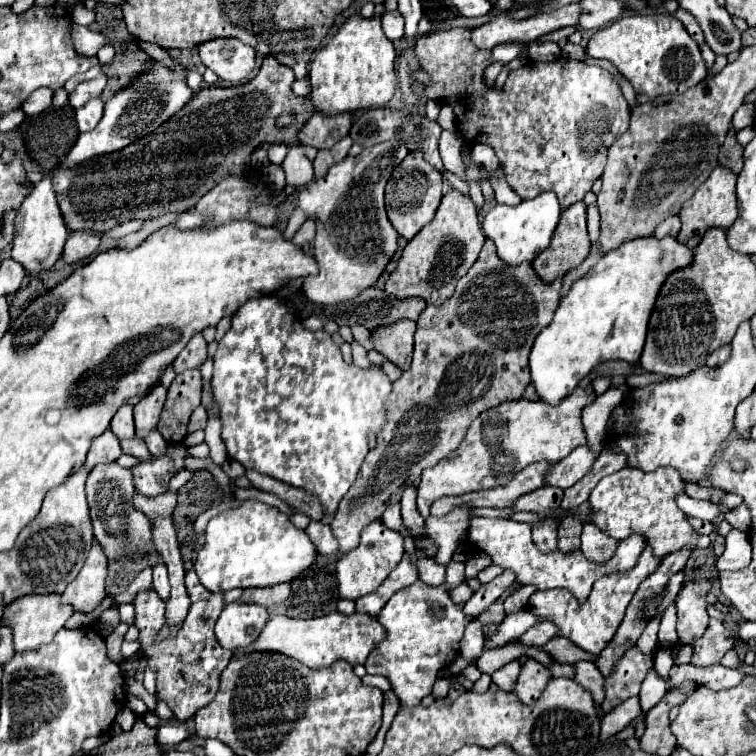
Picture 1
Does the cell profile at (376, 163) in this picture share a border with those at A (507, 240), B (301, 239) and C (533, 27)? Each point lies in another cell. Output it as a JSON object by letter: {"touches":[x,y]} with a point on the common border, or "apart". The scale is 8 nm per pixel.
{"A":"apart","B":{"touches":[314,228]},"C":"apart"}

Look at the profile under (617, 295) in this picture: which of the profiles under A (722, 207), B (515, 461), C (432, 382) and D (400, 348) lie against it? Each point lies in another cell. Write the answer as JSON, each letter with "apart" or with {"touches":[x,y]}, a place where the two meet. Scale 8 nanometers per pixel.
{"A":{"touches":[683,243]},"B":{"touches":[560,402]},"C":{"touches":[534,340]},"D":"apart"}

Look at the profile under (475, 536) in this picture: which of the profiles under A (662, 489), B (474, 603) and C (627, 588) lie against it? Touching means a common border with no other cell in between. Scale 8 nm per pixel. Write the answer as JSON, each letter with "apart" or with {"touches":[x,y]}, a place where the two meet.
{"A":{"touches":[636,532]},"B":{"touches":[511,571]},"C":{"touches":[593,583]}}

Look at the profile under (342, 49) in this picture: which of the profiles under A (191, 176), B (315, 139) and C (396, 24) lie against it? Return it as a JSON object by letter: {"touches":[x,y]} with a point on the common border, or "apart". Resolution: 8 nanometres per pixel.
{"A":{"touches":[312,102]},"B":{"touches":[335,113]},"C":{"touches":[383,31]}}

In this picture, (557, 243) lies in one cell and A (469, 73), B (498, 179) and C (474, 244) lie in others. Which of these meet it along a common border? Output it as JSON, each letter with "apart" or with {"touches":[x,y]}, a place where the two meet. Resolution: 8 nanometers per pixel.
{"A":{"touches":[573,203]},"B":"apart","C":"apart"}

